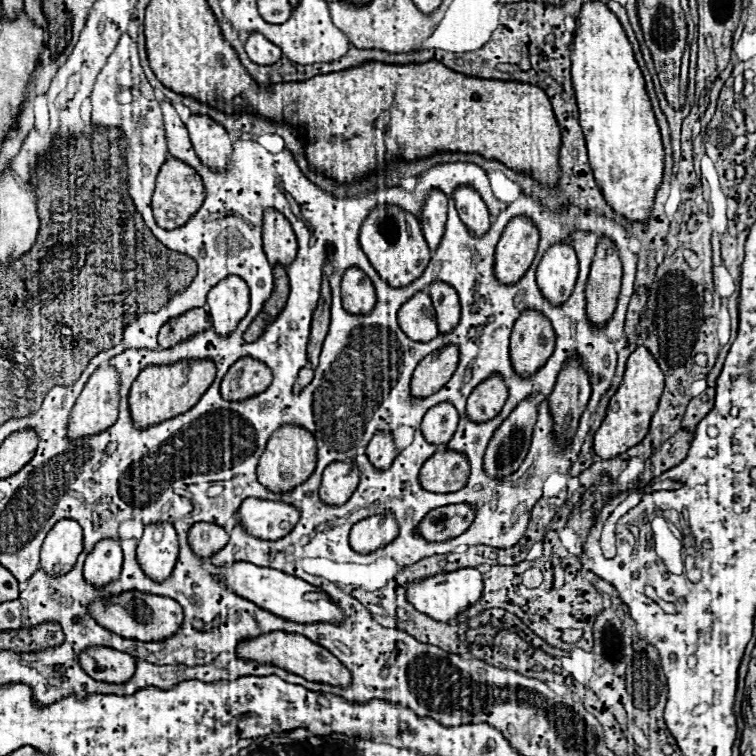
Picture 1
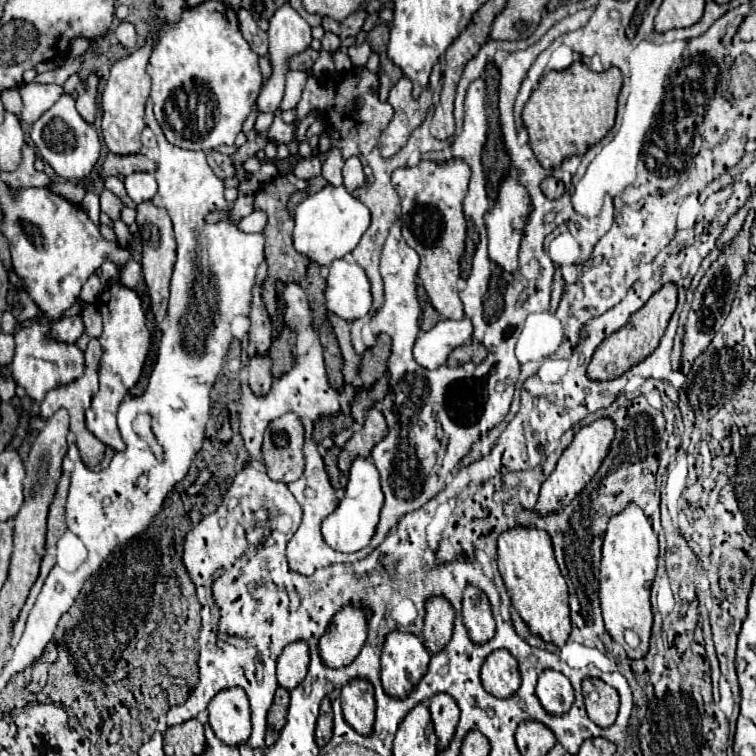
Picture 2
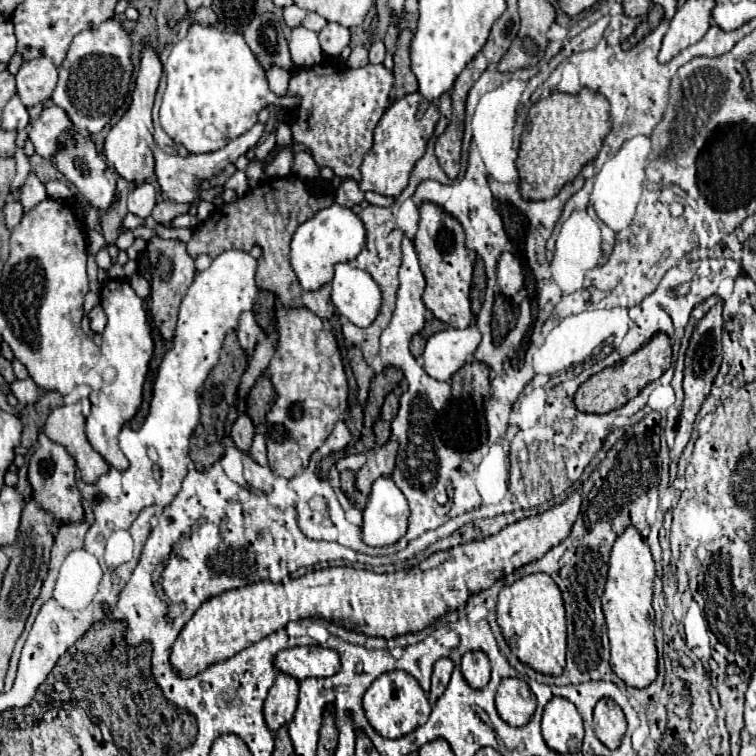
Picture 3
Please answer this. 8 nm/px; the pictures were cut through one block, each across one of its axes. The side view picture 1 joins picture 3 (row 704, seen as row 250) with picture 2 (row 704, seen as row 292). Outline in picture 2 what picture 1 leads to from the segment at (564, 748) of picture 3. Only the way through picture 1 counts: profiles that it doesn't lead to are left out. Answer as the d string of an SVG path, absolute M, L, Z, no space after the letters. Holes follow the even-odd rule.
M544 670L538 676L536 694L550 714L564 714L574 702L574 690L570 680L556 670Z

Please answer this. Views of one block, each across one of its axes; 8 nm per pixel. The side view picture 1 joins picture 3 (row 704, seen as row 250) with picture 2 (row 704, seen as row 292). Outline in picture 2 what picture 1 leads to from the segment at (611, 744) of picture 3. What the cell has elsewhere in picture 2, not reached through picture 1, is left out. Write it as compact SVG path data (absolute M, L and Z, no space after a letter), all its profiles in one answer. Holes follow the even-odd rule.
M586 678L582 682L582 694L590 720L598 726L610 726L616 720L620 698L618 692L600 678Z

